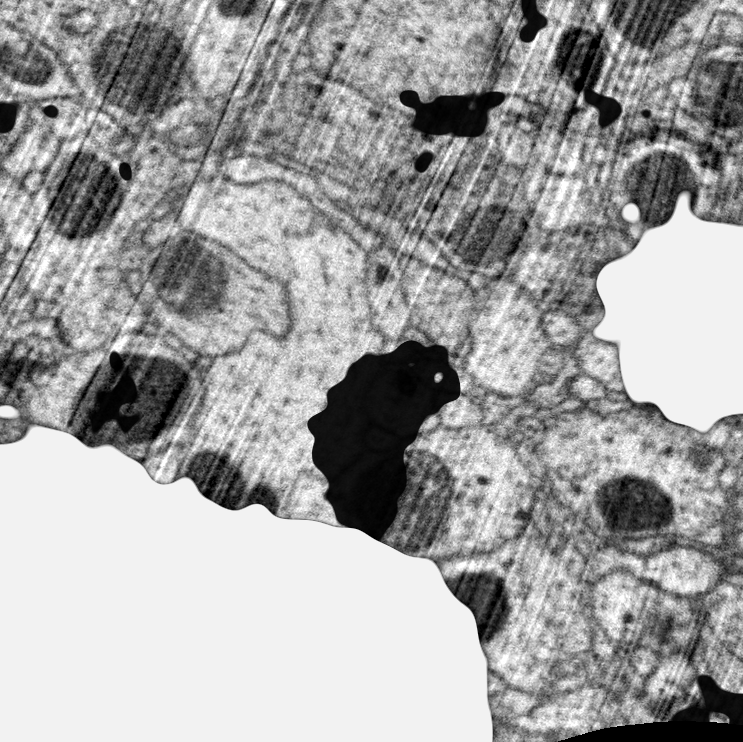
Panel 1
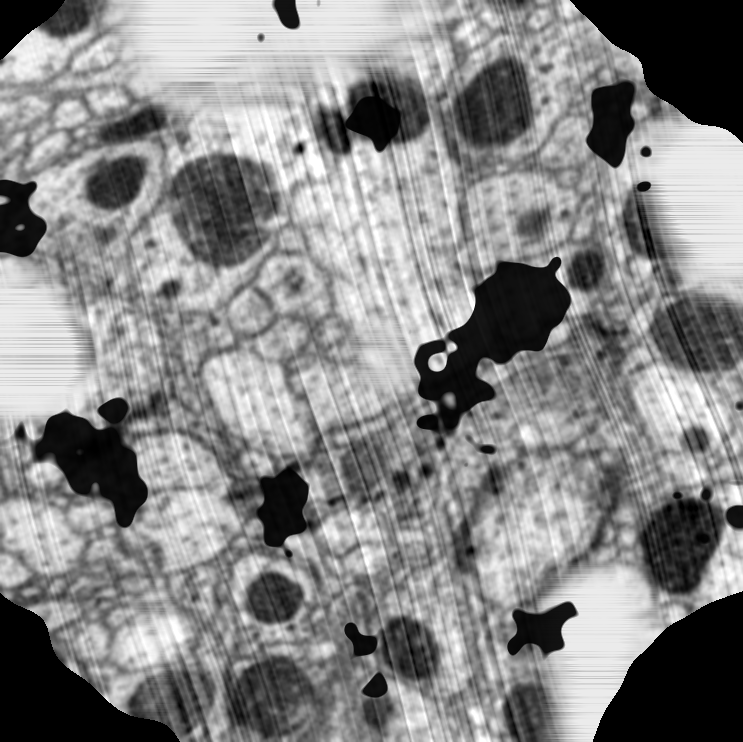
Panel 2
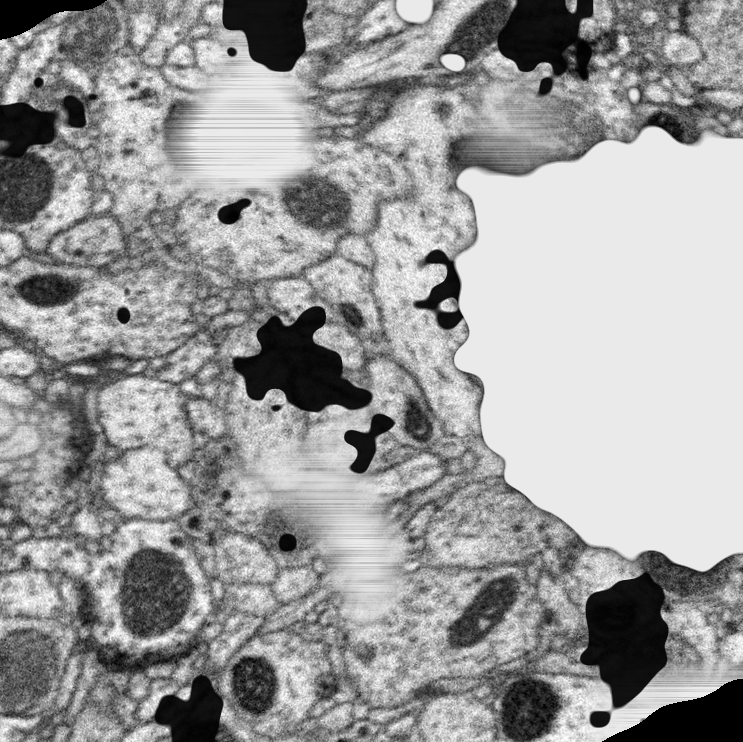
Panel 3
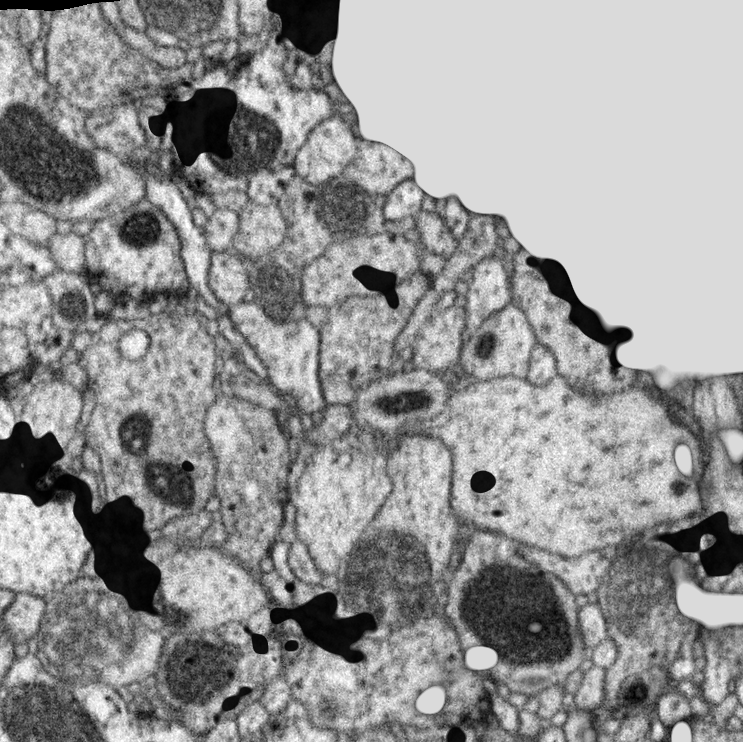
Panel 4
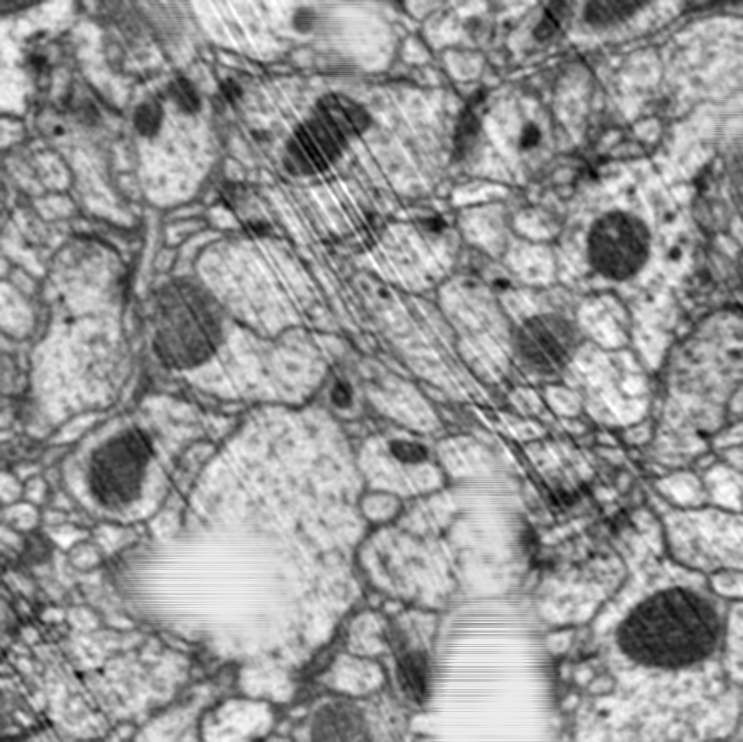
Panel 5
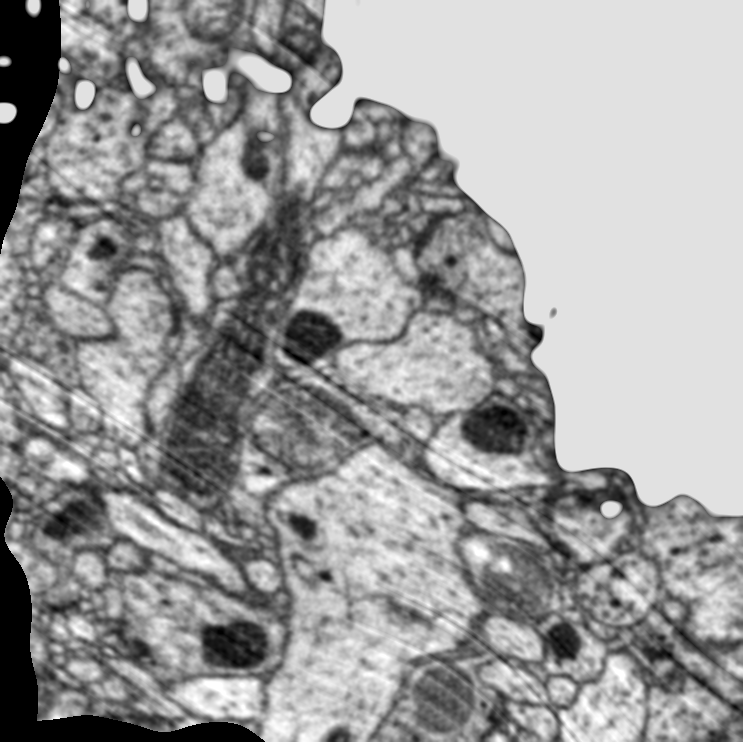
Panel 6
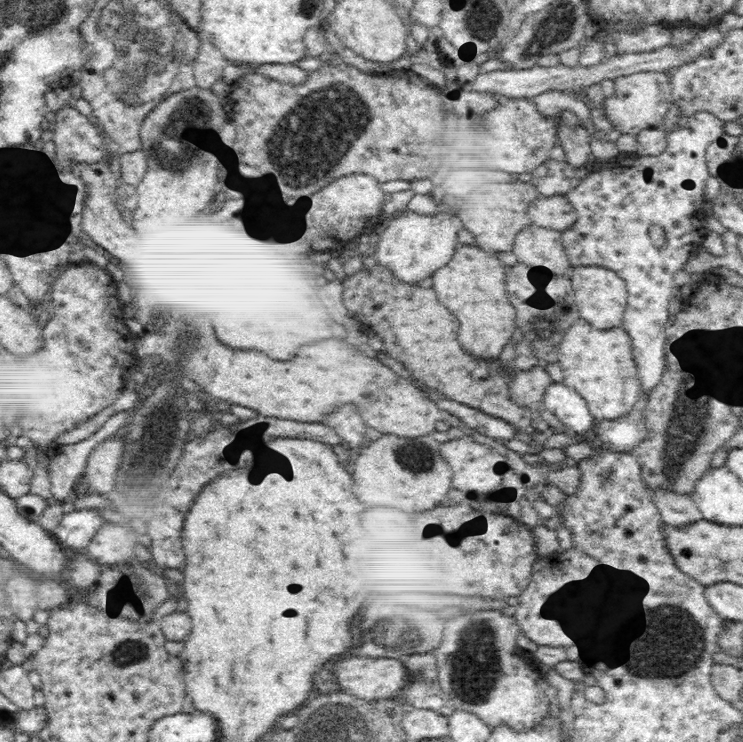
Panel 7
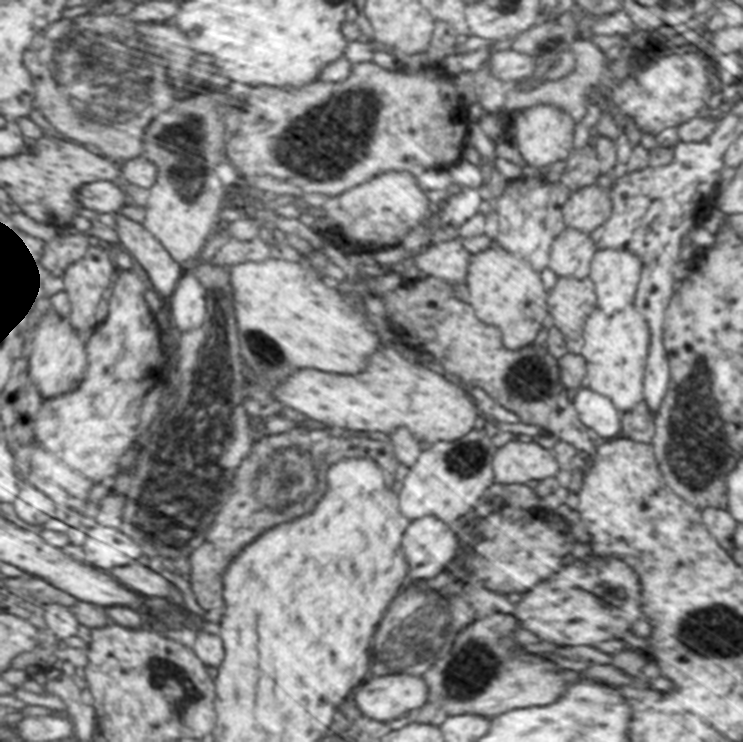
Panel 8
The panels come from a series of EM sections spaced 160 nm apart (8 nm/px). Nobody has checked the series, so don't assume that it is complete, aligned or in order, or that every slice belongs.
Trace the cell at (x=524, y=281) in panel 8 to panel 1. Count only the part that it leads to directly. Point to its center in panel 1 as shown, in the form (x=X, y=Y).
(x=509, y=342)

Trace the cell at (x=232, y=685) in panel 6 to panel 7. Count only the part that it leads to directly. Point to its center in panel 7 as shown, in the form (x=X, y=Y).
(x=196, y=734)

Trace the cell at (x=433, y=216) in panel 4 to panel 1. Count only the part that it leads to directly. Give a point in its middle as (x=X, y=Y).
(x=496, y=407)

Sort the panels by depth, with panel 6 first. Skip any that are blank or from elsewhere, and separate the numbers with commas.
6, 8, 7, 5, 4, 3, 1, 2

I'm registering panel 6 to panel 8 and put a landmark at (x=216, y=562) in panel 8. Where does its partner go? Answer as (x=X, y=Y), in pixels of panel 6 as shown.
(x=246, y=489)

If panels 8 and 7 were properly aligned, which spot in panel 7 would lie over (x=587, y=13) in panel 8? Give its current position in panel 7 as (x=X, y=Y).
(x=549, y=28)

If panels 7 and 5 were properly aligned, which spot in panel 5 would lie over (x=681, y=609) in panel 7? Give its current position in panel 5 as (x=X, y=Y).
(x=691, y=593)

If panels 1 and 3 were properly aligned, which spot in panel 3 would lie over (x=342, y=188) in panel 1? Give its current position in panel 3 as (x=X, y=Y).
(x=475, y=488)

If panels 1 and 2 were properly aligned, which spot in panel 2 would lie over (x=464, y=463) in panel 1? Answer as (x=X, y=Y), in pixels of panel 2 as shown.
(x=204, y=268)

